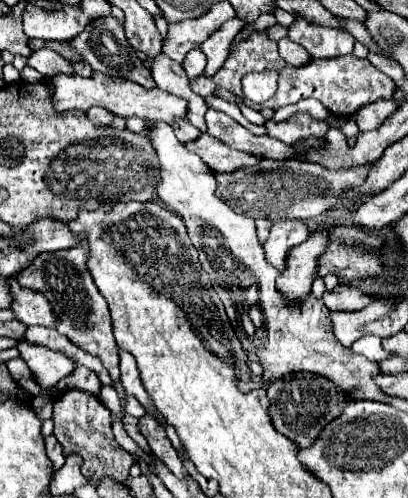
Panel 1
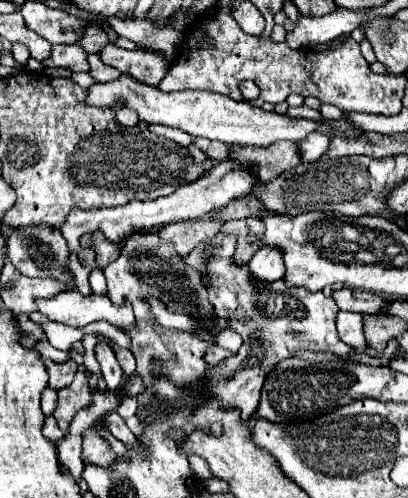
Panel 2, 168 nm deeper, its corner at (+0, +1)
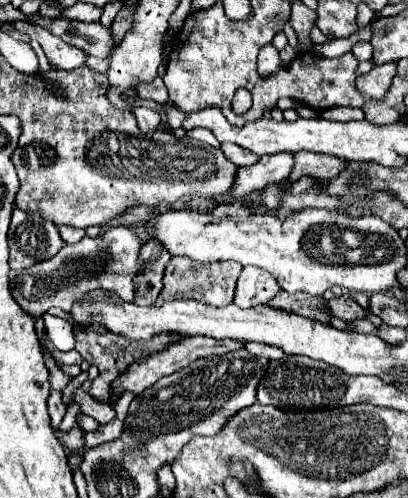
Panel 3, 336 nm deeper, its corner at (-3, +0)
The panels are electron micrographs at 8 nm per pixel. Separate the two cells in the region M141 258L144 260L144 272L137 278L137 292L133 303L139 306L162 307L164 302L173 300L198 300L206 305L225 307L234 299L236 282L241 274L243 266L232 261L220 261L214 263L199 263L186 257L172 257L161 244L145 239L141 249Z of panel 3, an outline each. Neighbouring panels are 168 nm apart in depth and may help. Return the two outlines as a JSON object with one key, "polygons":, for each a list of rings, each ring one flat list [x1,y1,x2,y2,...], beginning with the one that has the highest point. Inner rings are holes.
{"polygons":[[[145,239,140,254,144,260,145,270,137,278,137,292,133,303,139,306,151,306,161,294,164,269,172,256,164,250,161,244,148,239]],[[172,257,164,269,164,277,162,279,163,288,161,290,161,294,157,296,154,306,162,307,164,302,173,300,198,300,206,305,218,306,220,308,225,307,233,302,236,282,242,269,242,265,232,261,220,261,209,264,195,262,193,259,186,257]]]}

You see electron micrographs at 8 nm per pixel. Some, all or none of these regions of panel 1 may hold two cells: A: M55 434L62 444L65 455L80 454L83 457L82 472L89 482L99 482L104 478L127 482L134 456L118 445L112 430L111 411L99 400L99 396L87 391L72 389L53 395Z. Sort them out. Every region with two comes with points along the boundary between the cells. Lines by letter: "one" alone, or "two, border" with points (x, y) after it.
A: one

